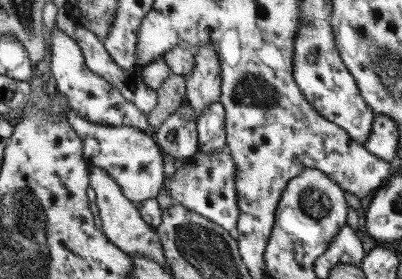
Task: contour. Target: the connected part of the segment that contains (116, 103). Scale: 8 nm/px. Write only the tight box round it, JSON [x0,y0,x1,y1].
[51,28,152,133]

